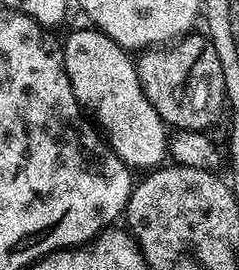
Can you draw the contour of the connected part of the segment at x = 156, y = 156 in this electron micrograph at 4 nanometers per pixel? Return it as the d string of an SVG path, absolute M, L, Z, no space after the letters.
M93 26L85 27L76 29L62 44L62 57L68 82L72 82L72 90L79 104L89 113L93 123L104 133L111 150L125 162L127 168L153 170L159 167L168 156L168 126L162 121L160 114L156 114L152 102L148 102L144 94L138 77L137 63L132 59L131 53L120 47L112 38L108 38Z

